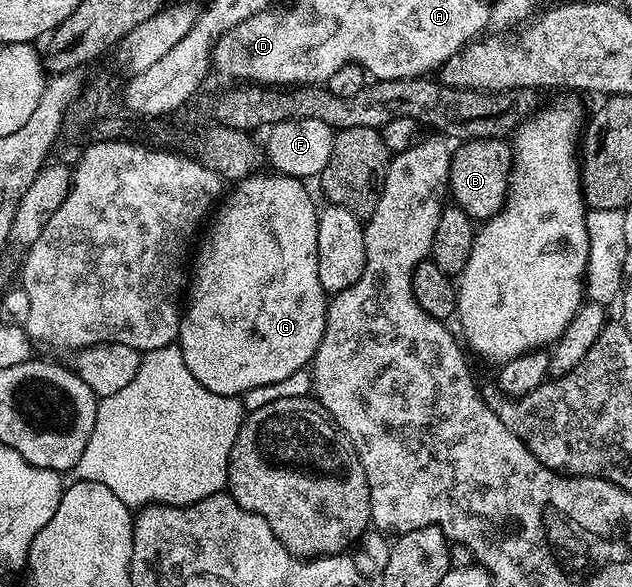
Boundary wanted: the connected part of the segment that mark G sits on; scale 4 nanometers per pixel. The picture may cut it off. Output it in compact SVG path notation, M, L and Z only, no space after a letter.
M277 173L266 174L249 175L247 179L237 180L231 186L234 187L231 191L229 188L228 194L221 200L220 206L213 212L212 218L205 228L206 236L204 236L204 231L192 259L192 278L188 283L188 298L185 300L184 310L180 315L176 343L184 353L184 365L188 365L188 369L192 369L192 377L196 377L196 381L200 381L200 385L204 385L204 389L208 389L212 393L242 397L245 396L245 391L258 391L261 387L274 387L277 383L292 378L305 363L307 366L313 360L316 349L324 337L328 296L320 285L320 273L316 269L316 229L318 228L319 208L314 207L314 199L306 192L305 185L307 184L301 178Z

